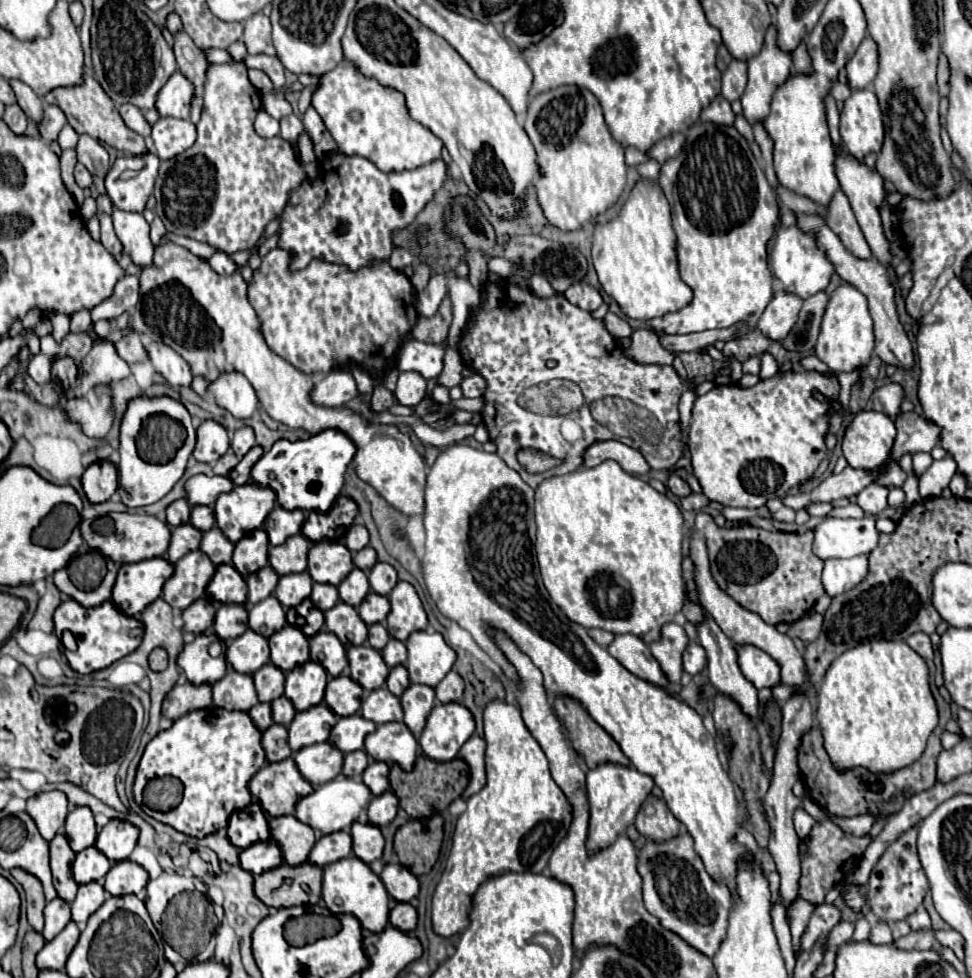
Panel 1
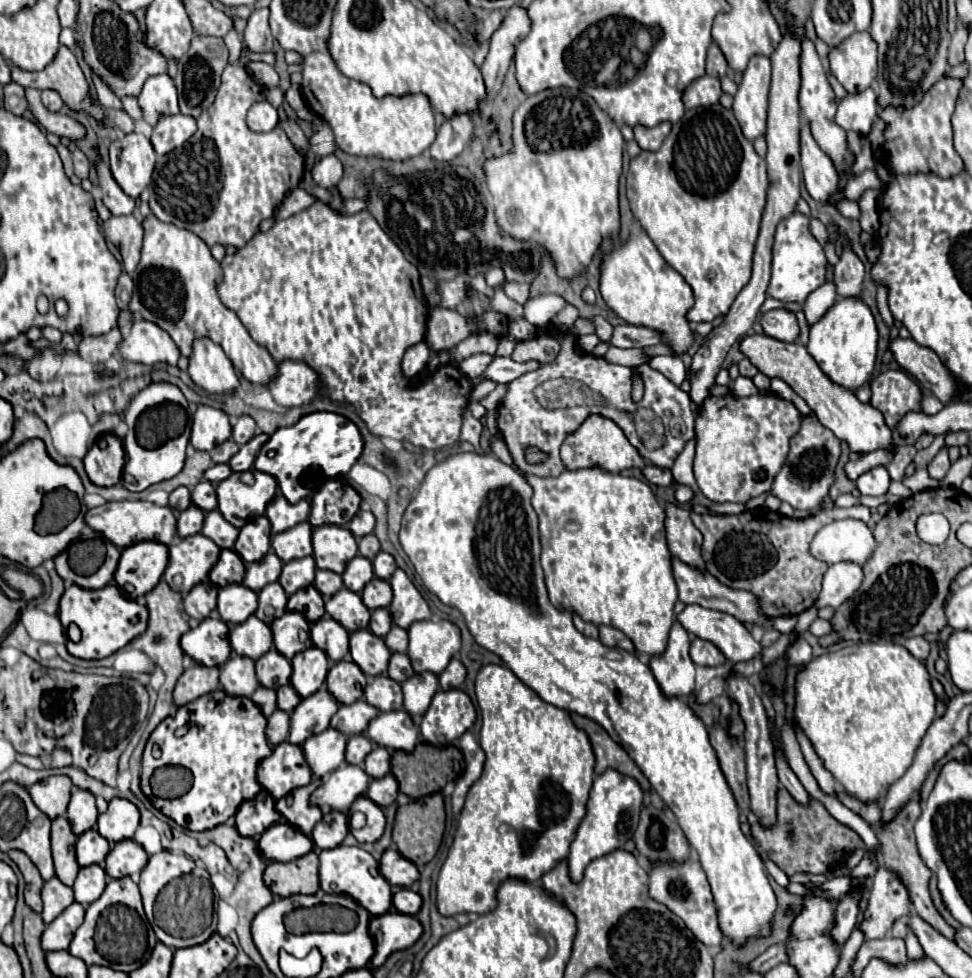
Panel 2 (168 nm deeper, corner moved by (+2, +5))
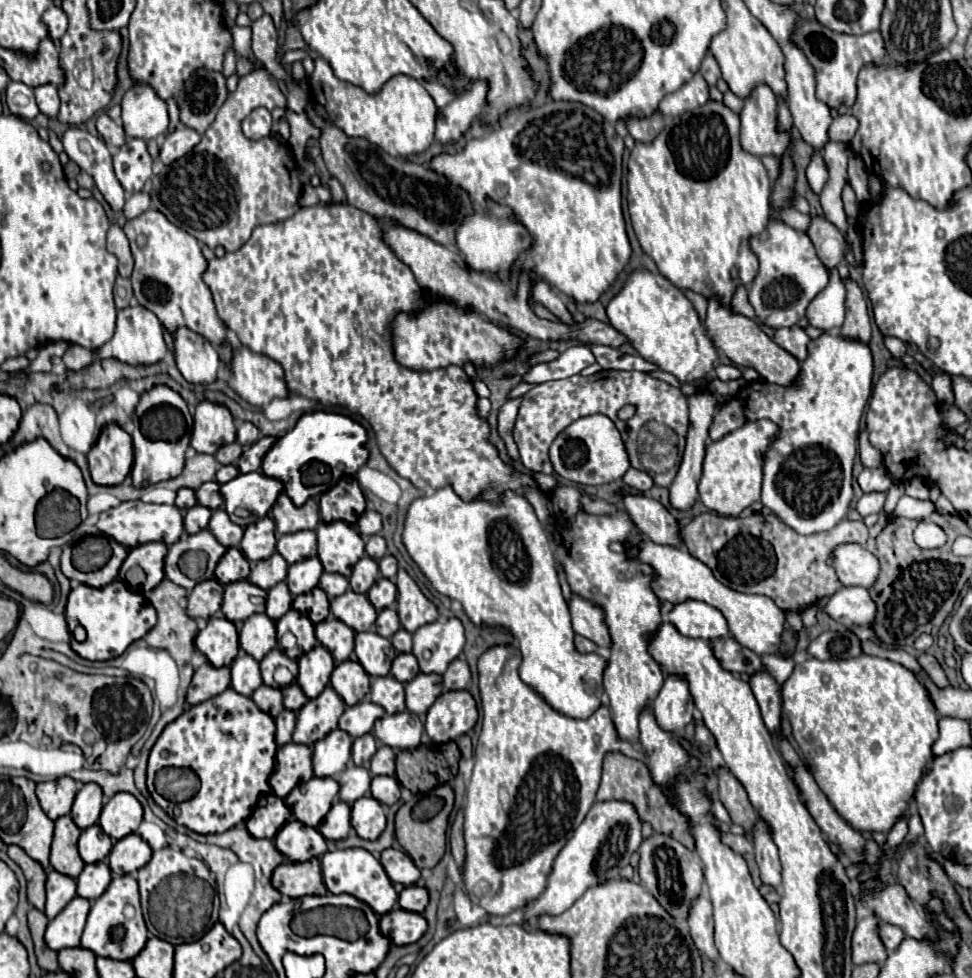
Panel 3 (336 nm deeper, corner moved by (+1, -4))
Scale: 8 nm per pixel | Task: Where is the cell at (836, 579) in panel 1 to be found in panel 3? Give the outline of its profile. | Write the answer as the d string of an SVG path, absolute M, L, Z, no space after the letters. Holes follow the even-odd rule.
M842 586L828 598L824 606L820 606L830 618L836 622L850 626L850 624L860 624L868 626L874 620L876 614L876 604L872 602L870 594L862 586Z

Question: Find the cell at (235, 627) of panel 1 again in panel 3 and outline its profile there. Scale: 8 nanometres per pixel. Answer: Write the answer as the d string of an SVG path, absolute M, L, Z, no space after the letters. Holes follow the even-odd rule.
M240 580L240 582L232 582L224 586L224 600L222 600L222 612L224 616L234 622L240 624L246 618L250 618L252 614L258 612L258 606L250 602L252 596L262 596L266 598L266 592L258 586L254 586L248 580Z

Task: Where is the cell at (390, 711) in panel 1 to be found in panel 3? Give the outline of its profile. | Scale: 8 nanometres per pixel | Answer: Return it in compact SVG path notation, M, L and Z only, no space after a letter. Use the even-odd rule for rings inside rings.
M392 674L384 678L374 678L370 686L370 702L382 706L386 714L404 712L404 684L400 684Z

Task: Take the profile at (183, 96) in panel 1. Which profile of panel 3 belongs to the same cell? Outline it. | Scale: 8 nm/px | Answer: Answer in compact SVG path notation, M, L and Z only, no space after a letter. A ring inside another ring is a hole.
M134 84L122 98L122 122L126 134L134 138L164 136L170 126L168 106L152 86Z

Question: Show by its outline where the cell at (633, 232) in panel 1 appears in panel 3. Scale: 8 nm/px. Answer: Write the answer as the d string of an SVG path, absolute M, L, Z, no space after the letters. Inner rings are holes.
M646 268L634 270L622 290L608 302L606 314L610 324L630 340L644 360L674 374L680 382L692 384L714 370L718 358L716 348L706 336L694 306L684 292L670 284L660 272L650 272Z

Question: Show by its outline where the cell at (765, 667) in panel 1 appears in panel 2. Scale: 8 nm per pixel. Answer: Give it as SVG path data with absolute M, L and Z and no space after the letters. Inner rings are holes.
M693 603L685 605L677 621L687 633L715 643L731 661L749 661L761 653L761 645L751 637L747 627L723 611Z

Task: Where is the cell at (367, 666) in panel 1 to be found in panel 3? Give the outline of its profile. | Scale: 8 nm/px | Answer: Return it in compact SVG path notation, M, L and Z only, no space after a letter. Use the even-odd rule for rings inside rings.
M358 632L354 652L362 668L372 678L388 676L390 666L396 658L396 652L392 650L392 642L388 638L382 638L376 632Z

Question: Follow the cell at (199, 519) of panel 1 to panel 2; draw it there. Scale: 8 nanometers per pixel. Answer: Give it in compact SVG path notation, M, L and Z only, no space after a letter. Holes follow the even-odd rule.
M203 481L199 483L193 491L191 491L191 499L193 499L193 505L201 507L203 511L211 511L217 507L217 495L215 495L215 483L211 481Z

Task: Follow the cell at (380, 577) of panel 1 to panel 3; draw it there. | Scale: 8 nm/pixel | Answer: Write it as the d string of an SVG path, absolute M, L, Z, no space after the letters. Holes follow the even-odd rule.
M386 554L384 558L380 558L378 560L378 568L380 568L380 574L384 576L384 578L388 578L388 580L396 580L396 570L398 570L398 566L396 566L396 558L394 556L390 556L390 554Z

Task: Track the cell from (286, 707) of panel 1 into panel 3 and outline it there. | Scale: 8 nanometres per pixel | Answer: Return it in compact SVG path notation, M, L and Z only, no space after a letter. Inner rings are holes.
M296 682L282 688L282 694L284 694L284 708L292 710L292 712L298 712L308 702L308 698L304 696L304 692L300 690L300 686Z

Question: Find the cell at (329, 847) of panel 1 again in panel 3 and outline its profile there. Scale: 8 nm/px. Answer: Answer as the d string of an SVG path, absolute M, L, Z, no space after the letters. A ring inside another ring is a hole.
M336 802L332 810L326 814L324 822L318 826L318 832L326 840L344 840L350 832L350 806L344 802Z

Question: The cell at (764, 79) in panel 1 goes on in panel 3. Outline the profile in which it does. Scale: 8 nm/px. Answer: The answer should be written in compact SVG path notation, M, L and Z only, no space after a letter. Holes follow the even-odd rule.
M756 86L744 100L744 108L740 112L740 144L746 152L754 156L780 156L786 150L790 136L776 130L776 112L778 100L770 86Z

